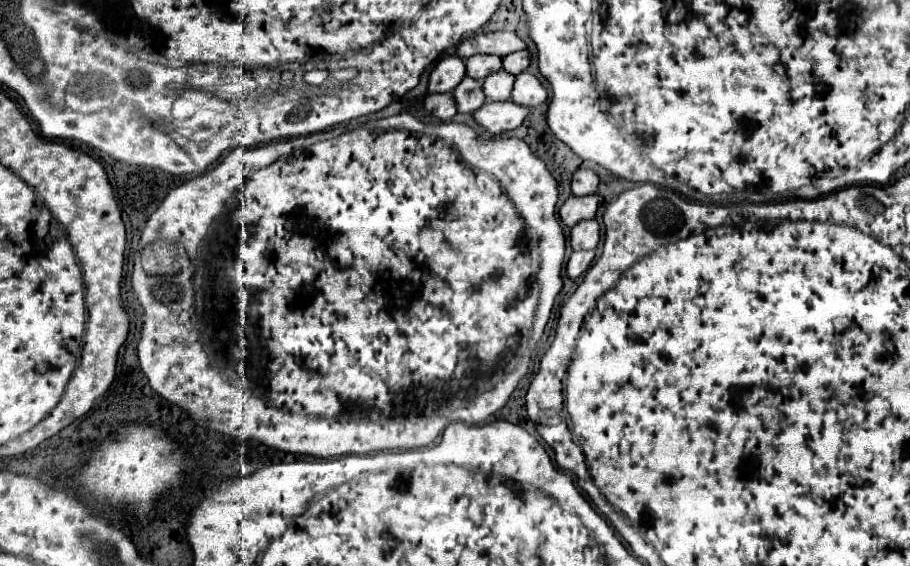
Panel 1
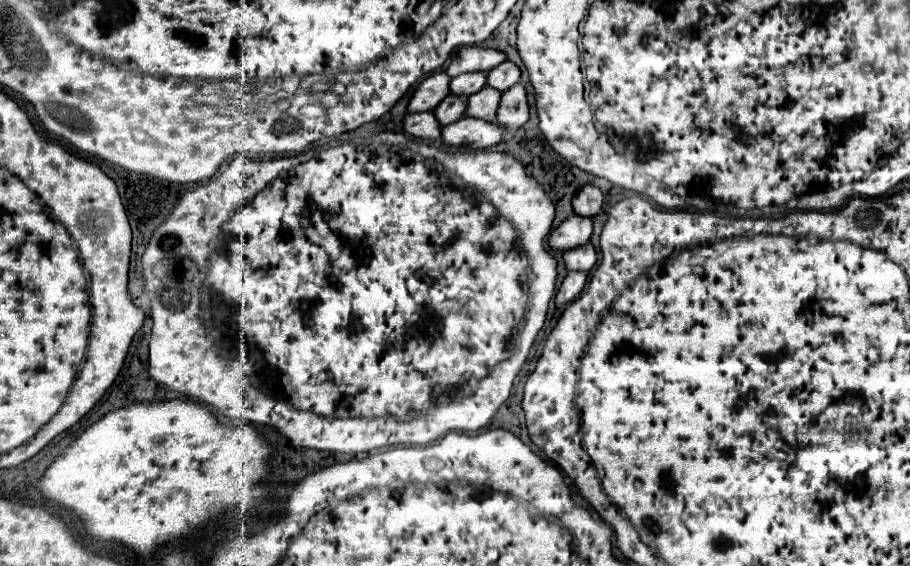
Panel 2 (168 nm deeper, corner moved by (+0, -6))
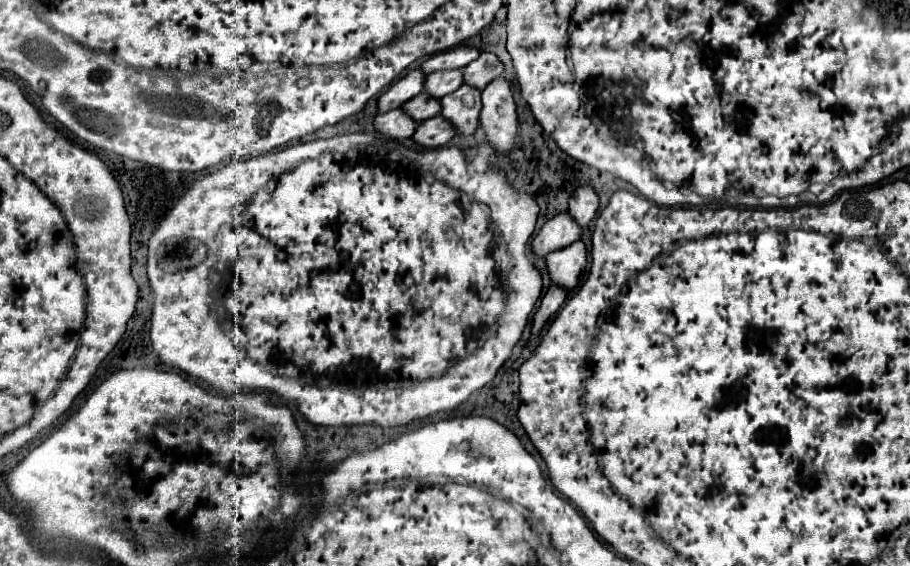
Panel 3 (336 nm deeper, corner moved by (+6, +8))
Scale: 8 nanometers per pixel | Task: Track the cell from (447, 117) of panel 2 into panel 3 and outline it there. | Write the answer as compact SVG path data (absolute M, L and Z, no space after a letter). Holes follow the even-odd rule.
M422 92L418 94L414 100L406 102L404 110L416 120L416 122L422 122L426 118L432 118L436 114L440 114L442 106L440 106L440 100L436 100L434 96L430 96L428 92Z

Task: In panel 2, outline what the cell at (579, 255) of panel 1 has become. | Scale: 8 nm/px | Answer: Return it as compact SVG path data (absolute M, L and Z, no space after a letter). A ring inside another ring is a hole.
M568 272L568 276L564 278L560 290L556 292L556 306L566 306L570 302L574 302L578 298L578 294L582 292L586 282L586 274L584 272Z

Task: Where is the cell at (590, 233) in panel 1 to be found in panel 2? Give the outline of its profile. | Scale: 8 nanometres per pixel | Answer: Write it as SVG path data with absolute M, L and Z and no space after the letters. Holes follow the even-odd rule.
M586 244L582 248L574 248L564 252L564 264L566 270L582 270L582 272L590 272L592 266L596 264L596 252L592 248L592 244Z

